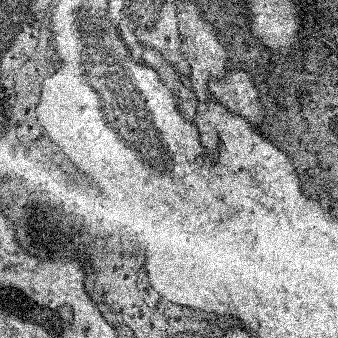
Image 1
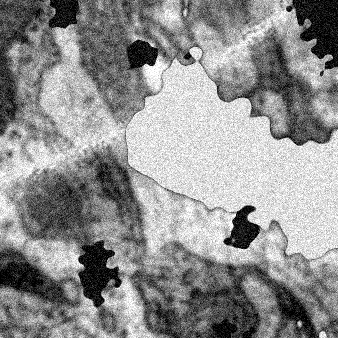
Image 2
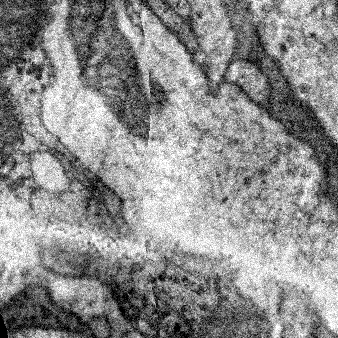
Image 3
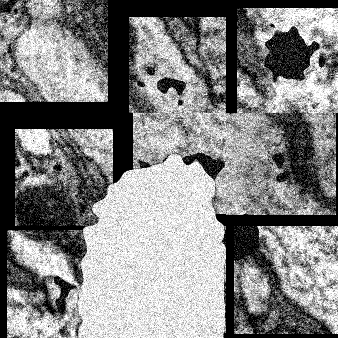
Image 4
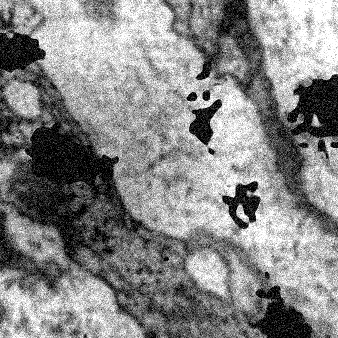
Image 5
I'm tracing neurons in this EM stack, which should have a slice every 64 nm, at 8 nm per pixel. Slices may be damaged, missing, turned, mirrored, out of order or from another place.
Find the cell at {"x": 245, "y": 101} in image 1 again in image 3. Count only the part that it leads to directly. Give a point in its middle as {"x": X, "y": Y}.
{"x": 241, "y": 72}

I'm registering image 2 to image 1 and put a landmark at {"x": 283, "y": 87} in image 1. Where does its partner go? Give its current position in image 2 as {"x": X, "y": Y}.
{"x": 320, "y": 112}

